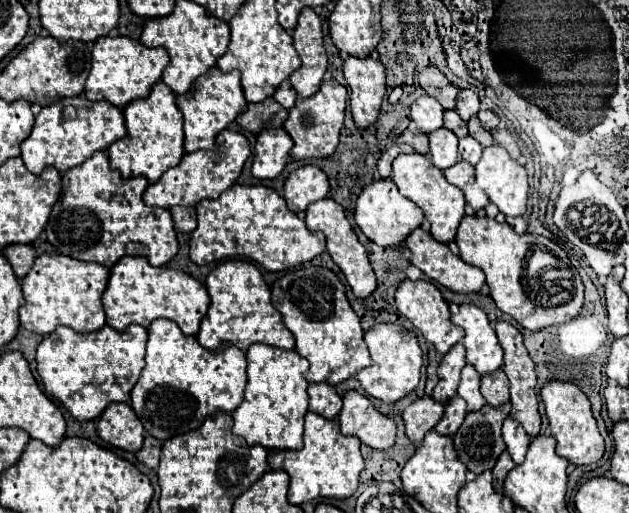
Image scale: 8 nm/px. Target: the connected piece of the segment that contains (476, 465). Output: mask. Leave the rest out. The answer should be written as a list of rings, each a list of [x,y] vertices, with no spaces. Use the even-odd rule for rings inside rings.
[[[503,403],[499,407],[491,407],[491,405],[483,405],[479,411],[471,411],[467,413],[463,425],[459,427],[457,435],[453,435],[453,443],[455,443],[455,451],[457,457],[465,463],[465,467],[469,471],[473,471],[475,475],[491,469],[497,461],[497,457],[501,455],[501,451],[505,449],[505,441],[501,435],[501,425],[505,421],[505,417],[511,411],[511,403]]]

